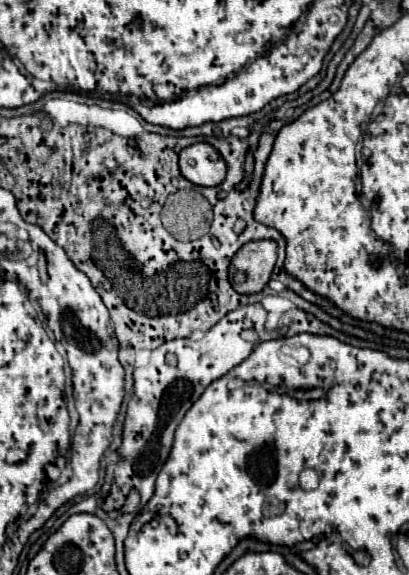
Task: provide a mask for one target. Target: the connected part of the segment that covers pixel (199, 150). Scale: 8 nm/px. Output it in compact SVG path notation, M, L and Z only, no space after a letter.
M205 142L181 150L179 168L181 174L197 186L219 186L227 174L227 166L221 154Z

